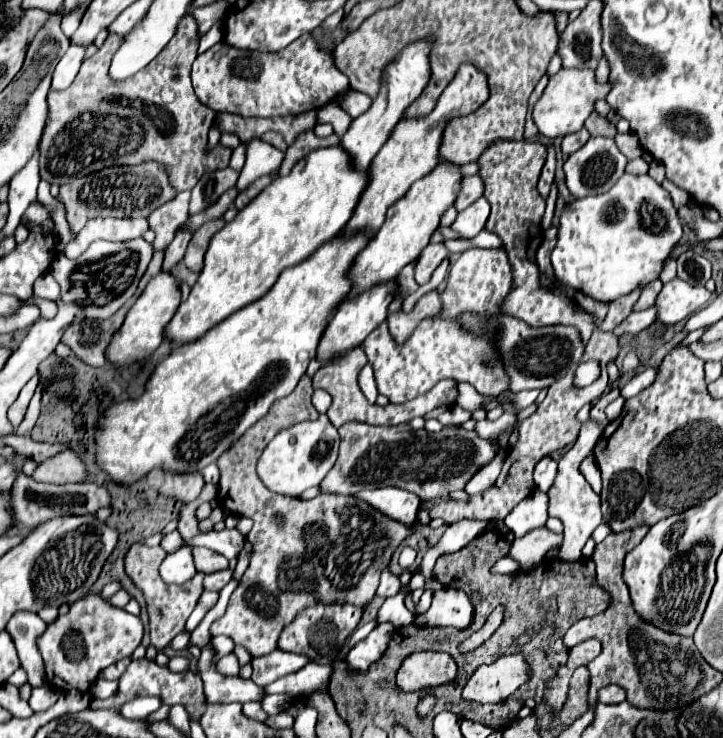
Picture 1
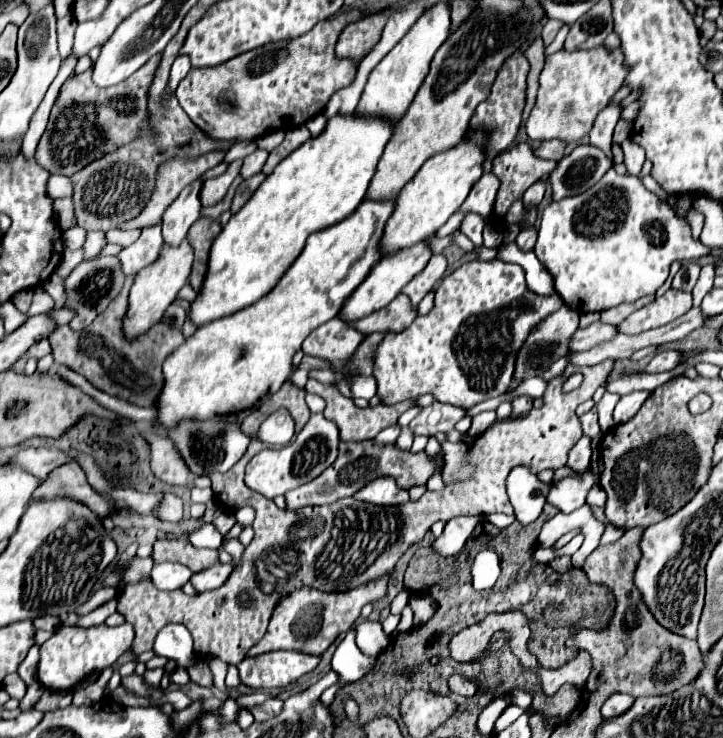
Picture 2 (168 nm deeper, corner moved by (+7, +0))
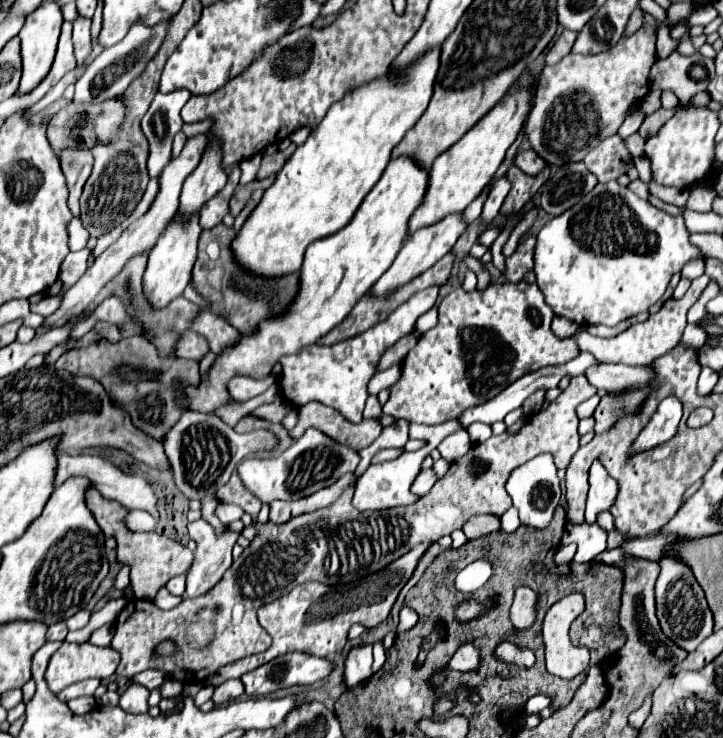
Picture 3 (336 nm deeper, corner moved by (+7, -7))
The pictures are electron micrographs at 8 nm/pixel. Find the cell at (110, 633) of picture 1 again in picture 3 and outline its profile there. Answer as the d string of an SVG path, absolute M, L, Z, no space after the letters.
M63 643L49 661L45 679L53 693L61 689L95 677L95 679L109 679L119 665L119 653L111 647L97 647L91 643L75 645Z

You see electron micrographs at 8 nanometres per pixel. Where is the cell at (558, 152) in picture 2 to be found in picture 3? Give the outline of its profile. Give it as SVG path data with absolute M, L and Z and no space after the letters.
M533 149L523 151L523 153L517 153L513 165L519 167L519 169L521 169L523 173L527 173L527 175L537 175L543 167L547 167L547 163L545 163Z

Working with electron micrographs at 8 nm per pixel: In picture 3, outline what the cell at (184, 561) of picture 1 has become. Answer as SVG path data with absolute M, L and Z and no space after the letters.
M179 575L179 577L169 579L165 587L169 589L171 595L179 595L179 597L183 597L183 595L185 595L185 575Z

